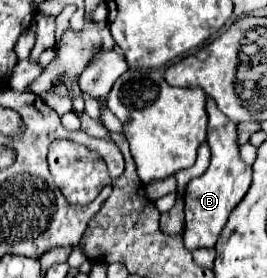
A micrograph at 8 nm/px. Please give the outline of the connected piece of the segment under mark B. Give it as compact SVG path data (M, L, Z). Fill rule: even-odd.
M207 99L207 113L209 113L209 129L207 129L207 143L211 147L211 165L201 175L189 181L185 189L185 247L189 251L205 245L215 245L217 237L227 223L229 213L237 207L237 203L245 197L251 185L251 167L241 161L239 145L237 145L237 125L225 117L215 101Z

